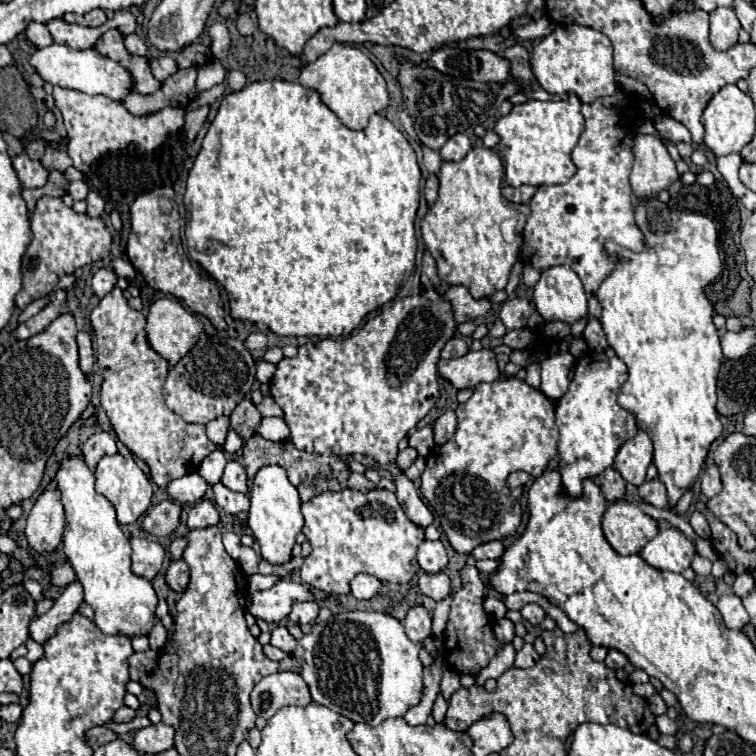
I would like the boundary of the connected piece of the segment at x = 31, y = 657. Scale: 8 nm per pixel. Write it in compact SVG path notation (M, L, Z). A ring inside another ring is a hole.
M31 636L27 638L27 642L25 642L25 646L27 646L27 660L29 662L35 662L35 660L39 660L41 656L43 656L43 648L39 646L39 644L35 644L35 640L31 640Z

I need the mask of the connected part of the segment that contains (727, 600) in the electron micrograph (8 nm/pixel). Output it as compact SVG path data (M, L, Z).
M721 596L717 602L717 608L725 620L725 626L731 630L741 630L749 622L749 614L741 602L739 596Z

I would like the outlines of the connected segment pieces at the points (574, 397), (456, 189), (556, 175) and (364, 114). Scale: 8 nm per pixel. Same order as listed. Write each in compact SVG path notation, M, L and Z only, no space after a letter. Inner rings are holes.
M587 352L577 362L569 390L557 400L555 424L561 432L557 444L557 470L561 474L563 492L571 498L579 498L583 494L583 480L603 474L603 470L613 464L619 446L637 432L633 414L617 404L617 388L625 382L625 378L627 366L617 356Z
M473 148L461 162L443 162L437 178L441 182L439 198L421 220L425 248L437 262L437 274L441 282L455 286L461 284L477 300L489 298L493 292L507 286L521 246L519 228L515 228L513 240L505 240L501 224L517 218L519 214L527 218L529 208L503 198L503 164L501 158L487 148Z
M571 94L567 100L527 100L513 106L513 110L499 118L495 124L495 134L501 138L497 148L505 164L505 182L513 188L523 184L543 186L543 184L563 184L575 174L575 164L571 152L585 128L581 116L581 100Z
M333 44L323 56L319 56L313 64L307 64L301 70L299 82L305 88L317 90L323 104L327 104L351 130L365 130L369 124L369 116L375 112L383 112L389 106L385 78L371 62L371 58L353 46Z

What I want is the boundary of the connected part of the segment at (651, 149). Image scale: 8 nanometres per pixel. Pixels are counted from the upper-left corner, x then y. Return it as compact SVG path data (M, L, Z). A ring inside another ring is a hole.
M637 136L633 146L633 170L631 170L631 190L633 194L655 198L661 190L669 188L679 174L675 162L671 160L663 142L655 136Z

